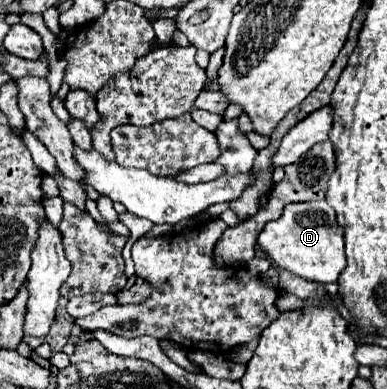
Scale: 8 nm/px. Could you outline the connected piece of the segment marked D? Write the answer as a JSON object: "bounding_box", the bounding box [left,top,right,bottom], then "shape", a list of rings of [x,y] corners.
{"bounding_box":[256,201,346,285],"shape":[[[326,201],[286,205],[280,219],[266,223],[256,239],[256,245],[274,261],[276,267],[318,285],[336,283],[342,269],[346,267],[344,233],[336,223],[334,209]]]}

